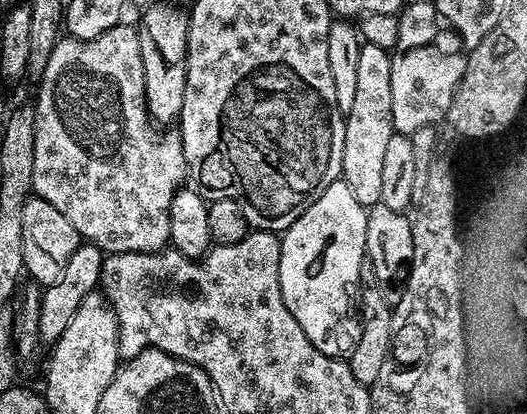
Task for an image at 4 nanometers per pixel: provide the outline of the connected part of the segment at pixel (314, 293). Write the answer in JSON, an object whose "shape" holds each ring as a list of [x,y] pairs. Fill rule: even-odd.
{"shape":[[[339,180],[324,188],[322,195],[281,235],[282,299],[313,346],[327,345],[330,329],[349,312],[350,301],[355,301],[359,293],[358,277],[366,258],[367,213],[367,207],[352,196],[352,188]]]}

